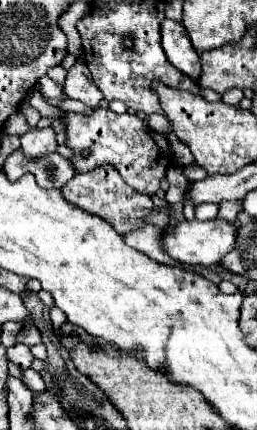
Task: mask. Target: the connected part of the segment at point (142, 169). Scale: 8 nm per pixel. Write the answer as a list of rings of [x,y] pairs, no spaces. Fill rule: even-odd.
[[[96,108],[92,116],[75,112],[67,112],[65,116],[66,146],[72,148],[72,162],[78,166],[78,172],[92,170],[92,162],[114,166],[128,186],[138,190],[140,194],[156,194],[160,188],[160,180],[164,178],[168,166],[172,164],[170,142],[166,136],[158,136],[150,130],[144,120],[136,114],[116,114],[112,110]],[[82,152],[88,152],[84,158]]]

